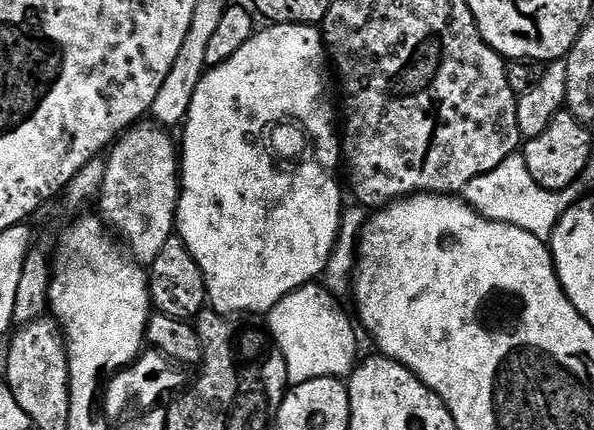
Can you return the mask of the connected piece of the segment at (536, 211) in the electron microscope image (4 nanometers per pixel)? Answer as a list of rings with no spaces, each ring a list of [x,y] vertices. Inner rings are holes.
[[[523,155],[505,157],[492,171],[470,179],[462,190],[463,200],[486,219],[522,227],[522,231],[530,231],[530,235],[545,243],[551,242],[552,232],[570,204],[568,196],[567,192],[542,187],[538,179],[530,175]]]

